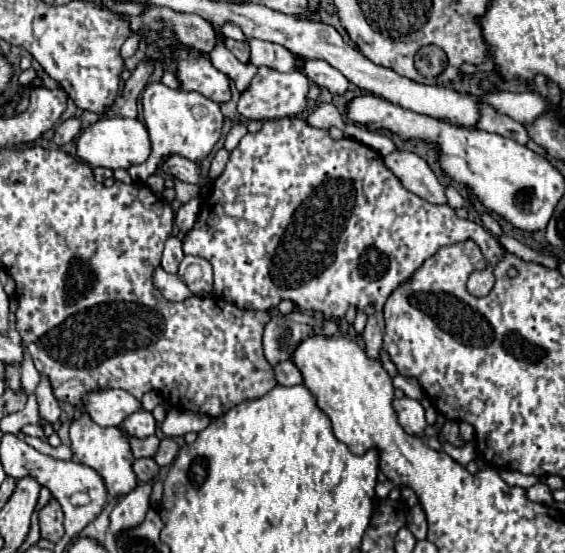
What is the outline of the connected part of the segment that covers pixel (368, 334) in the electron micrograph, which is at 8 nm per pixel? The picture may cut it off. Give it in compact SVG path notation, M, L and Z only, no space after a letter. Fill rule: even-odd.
M374 312L372 316L368 316L366 330L362 334L366 344L366 354L370 358L378 358L382 350L382 336L384 336L384 318L382 318L382 312Z

